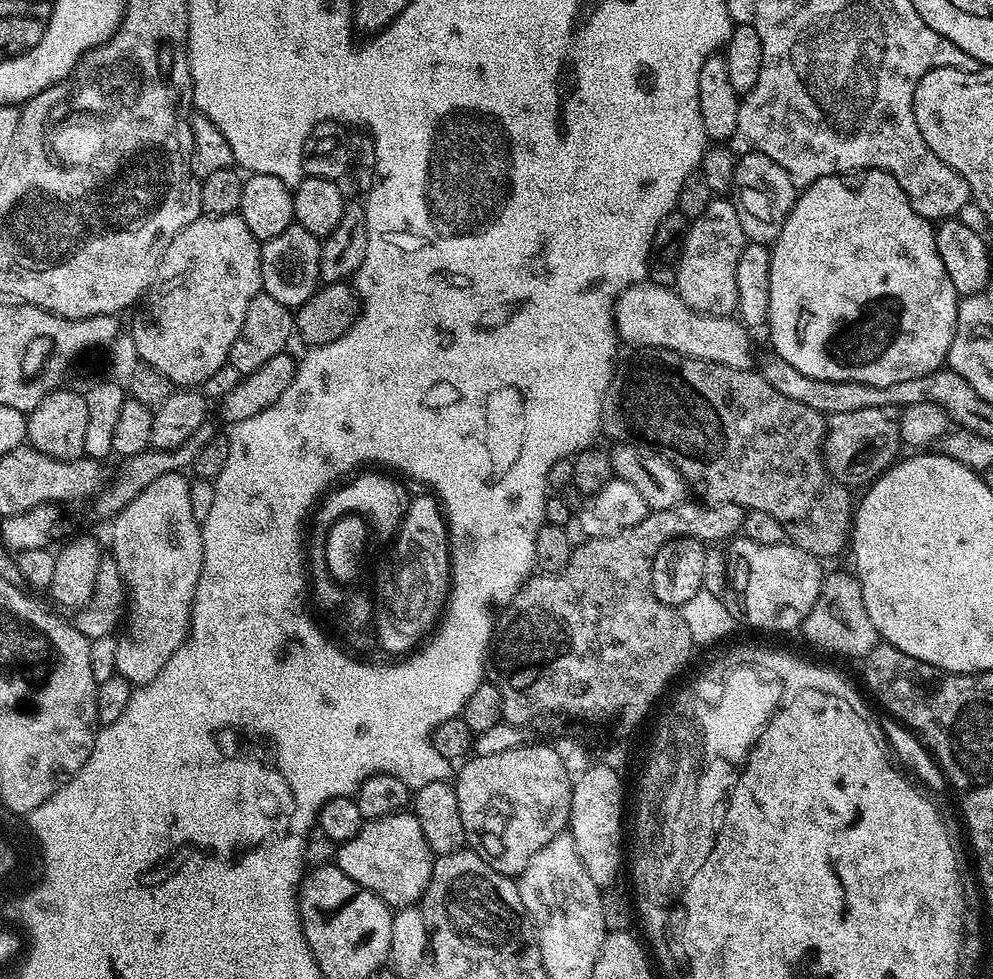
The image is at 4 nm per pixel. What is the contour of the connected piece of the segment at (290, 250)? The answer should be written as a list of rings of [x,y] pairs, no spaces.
[[[295,222],[282,230],[282,234],[263,241],[260,245],[260,287],[263,295],[282,302],[282,306],[289,310],[302,307],[322,284],[321,247],[321,237],[306,234],[306,229]]]

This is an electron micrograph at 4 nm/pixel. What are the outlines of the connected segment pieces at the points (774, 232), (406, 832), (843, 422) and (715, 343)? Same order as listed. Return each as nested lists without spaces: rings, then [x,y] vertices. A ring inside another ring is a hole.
[[[745,152],[737,159],[734,170],[734,203],[736,213],[742,222],[745,237],[753,245],[768,246],[778,238],[790,210],[796,205],[798,189],[796,183],[766,154],[761,152]]]
[[[408,810],[395,812],[392,816],[381,820],[367,821],[353,840],[339,845],[337,852],[340,853],[334,857],[336,867],[343,870],[350,878],[354,878],[354,882],[358,882],[358,886],[382,897],[384,903],[393,910],[413,907],[419,901],[416,899],[427,890],[428,883],[430,883],[429,888],[433,883],[432,860],[434,861],[434,854],[426,842],[426,834],[422,834],[422,826],[418,826],[418,818]]]
[[[867,408],[834,414],[824,434],[824,464],[828,473],[845,486],[871,484],[896,463],[900,451],[900,414],[894,408]]]
[[[641,282],[624,293],[618,308],[618,336],[623,343],[625,340],[644,348],[640,350],[676,352],[679,356],[745,370],[754,364],[752,340],[736,318],[695,312],[672,288],[663,288],[661,284]]]

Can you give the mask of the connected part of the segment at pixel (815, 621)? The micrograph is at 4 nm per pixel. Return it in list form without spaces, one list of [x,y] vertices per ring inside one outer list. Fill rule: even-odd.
[[[829,571],[825,575],[820,597],[804,619],[803,632],[814,647],[821,648],[824,652],[833,652],[836,656],[856,655],[857,658],[863,658],[876,649],[878,640],[870,622],[870,614],[866,614],[862,586],[851,571]]]

